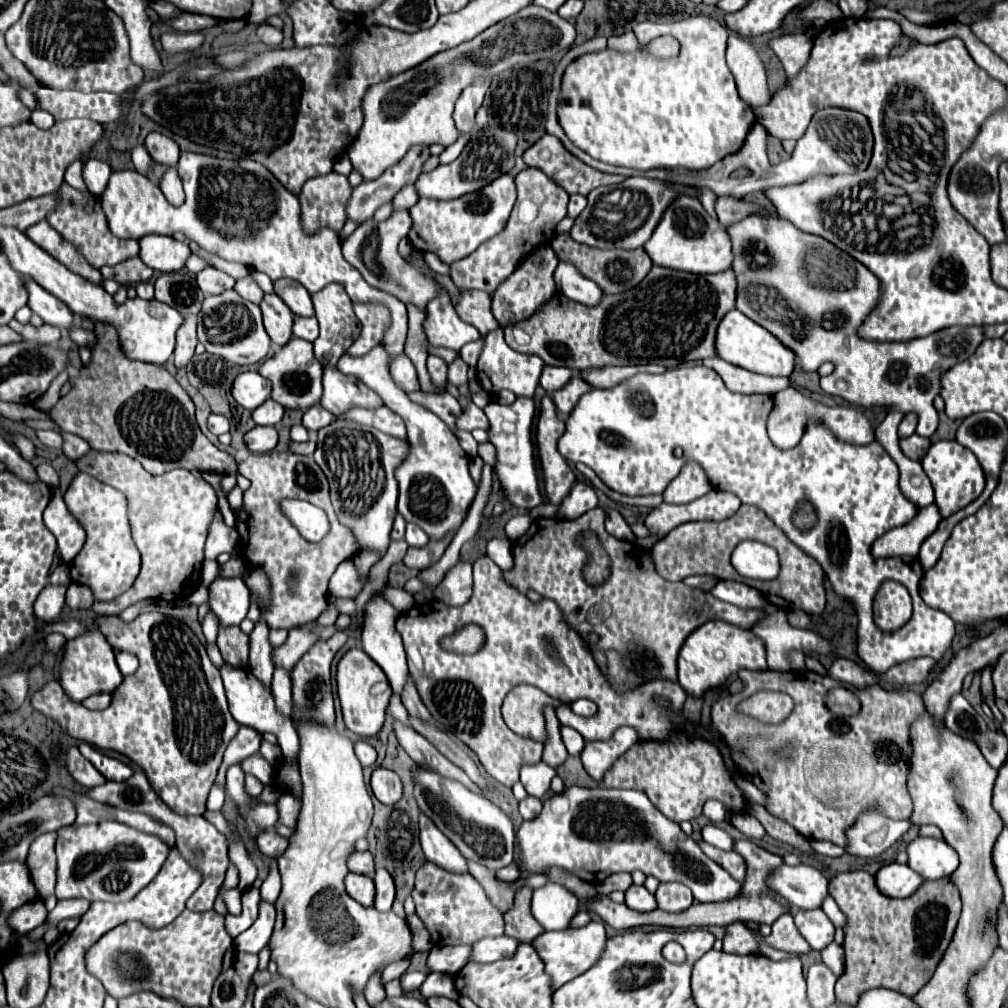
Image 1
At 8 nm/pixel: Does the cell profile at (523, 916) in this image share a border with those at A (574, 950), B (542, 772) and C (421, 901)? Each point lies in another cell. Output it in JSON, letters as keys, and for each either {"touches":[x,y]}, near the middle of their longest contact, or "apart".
{"A":{"touches":[537,936]},"B":"apart","C":{"touches":[504,923]}}

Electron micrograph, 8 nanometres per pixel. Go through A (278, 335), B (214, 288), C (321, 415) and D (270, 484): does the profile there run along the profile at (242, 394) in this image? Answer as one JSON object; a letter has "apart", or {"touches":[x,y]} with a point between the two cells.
{"A":"apart","B":"apart","C":"apart","D":"apart"}

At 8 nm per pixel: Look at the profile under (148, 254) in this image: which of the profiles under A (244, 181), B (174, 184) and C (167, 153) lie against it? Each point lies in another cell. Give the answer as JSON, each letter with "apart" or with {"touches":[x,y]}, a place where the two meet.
{"A":{"touches":[155,234]},"B":"apart","C":"apart"}

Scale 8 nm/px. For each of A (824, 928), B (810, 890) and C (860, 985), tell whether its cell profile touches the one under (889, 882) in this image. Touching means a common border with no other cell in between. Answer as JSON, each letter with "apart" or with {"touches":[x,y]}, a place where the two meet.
{"A":"apart","B":"apart","C":{"touches":[894,897]}}

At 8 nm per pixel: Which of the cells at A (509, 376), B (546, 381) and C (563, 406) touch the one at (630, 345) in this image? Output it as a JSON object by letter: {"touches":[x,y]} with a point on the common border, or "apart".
{"A":{"touches":[517,350]},"B":{"touches":[560,366]},"C":{"touches":[582,378]}}

